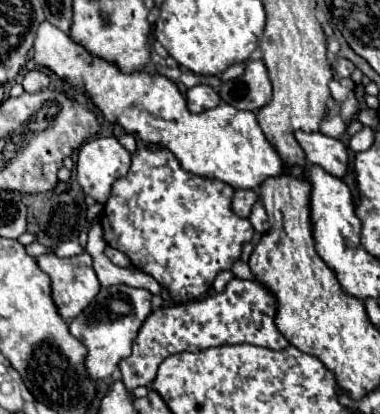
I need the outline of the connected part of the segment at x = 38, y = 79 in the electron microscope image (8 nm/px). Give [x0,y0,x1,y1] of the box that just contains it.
[22,71,50,93]

